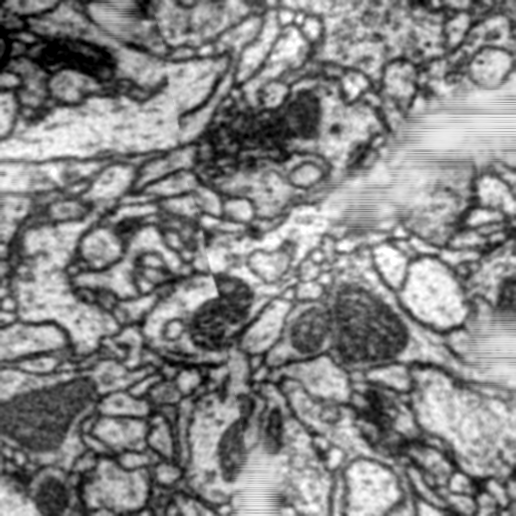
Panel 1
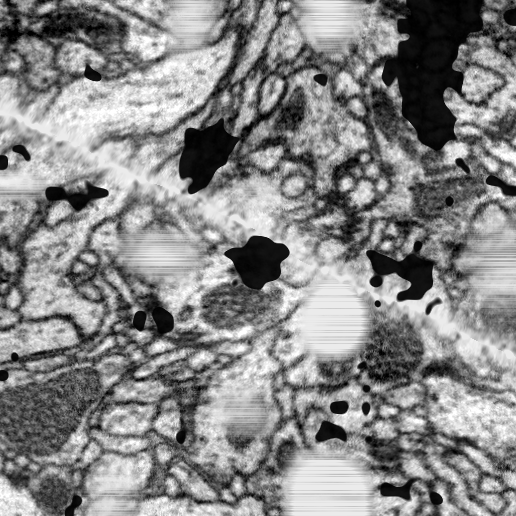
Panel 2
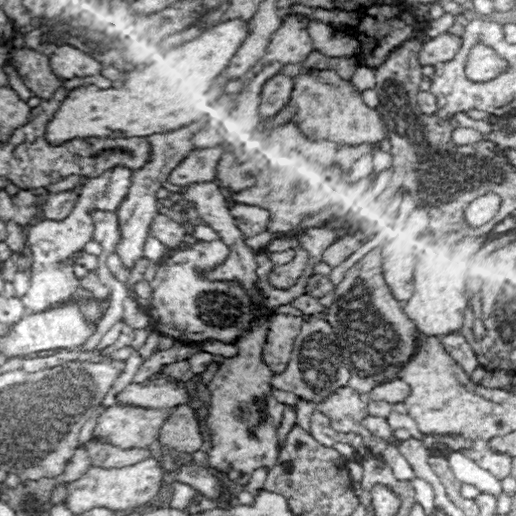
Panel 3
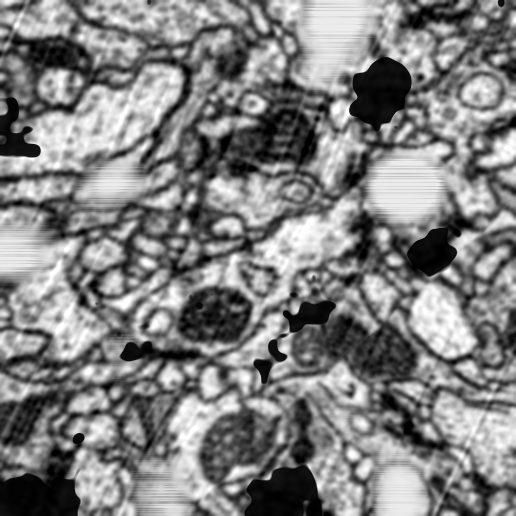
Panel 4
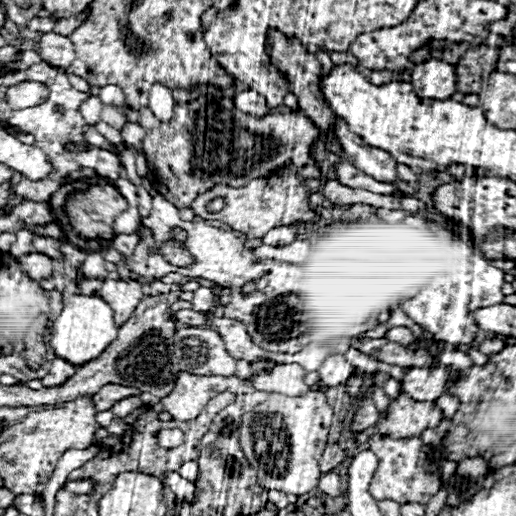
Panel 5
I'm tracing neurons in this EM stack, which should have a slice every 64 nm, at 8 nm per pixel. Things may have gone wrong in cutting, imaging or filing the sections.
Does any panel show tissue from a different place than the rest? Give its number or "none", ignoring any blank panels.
none

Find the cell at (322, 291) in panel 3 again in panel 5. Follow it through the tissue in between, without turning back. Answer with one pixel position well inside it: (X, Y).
(202, 300)

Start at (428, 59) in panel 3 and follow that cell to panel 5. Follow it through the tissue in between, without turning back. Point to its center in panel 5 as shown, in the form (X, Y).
(54, 48)

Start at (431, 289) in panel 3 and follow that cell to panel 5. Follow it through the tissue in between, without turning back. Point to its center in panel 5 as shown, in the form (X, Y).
(87, 326)

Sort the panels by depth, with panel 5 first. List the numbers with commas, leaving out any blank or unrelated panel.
5, 4, 1, 2, 3

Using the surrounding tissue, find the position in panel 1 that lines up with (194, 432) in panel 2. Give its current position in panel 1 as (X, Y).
(189, 453)

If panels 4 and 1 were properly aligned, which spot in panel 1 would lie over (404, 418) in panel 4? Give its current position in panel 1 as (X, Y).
(383, 410)

